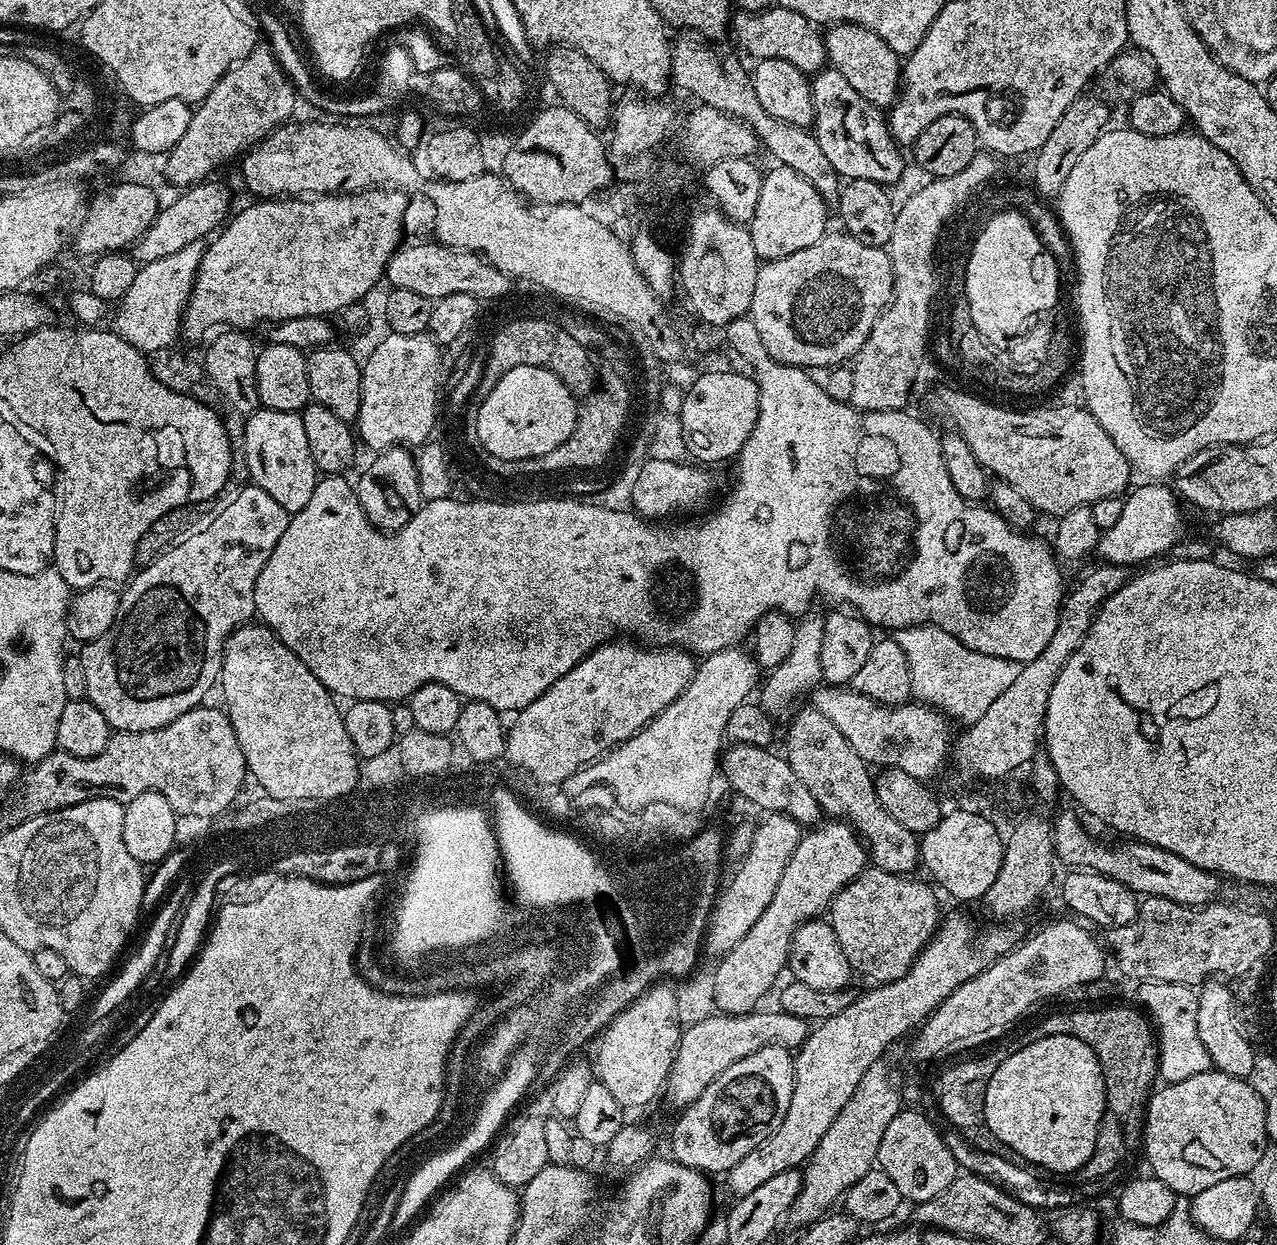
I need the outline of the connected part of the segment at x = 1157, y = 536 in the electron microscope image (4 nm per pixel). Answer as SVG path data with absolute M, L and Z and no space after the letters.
M1146 482L1129 497L1125 497L1122 516L1114 527L1101 531L1098 547L1100 560L1120 567L1133 566L1150 560L1162 553L1169 553L1172 547L1183 539L1184 520L1181 503L1173 489L1160 482Z

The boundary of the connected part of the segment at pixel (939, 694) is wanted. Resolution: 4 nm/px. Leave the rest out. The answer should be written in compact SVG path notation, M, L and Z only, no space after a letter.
M915 624L913 628L895 629L894 638L906 654L910 666L912 696L919 703L943 712L960 726L978 722L1002 693L1014 686L1022 665L1010 658L994 658L970 650L961 640L946 634L933 624Z

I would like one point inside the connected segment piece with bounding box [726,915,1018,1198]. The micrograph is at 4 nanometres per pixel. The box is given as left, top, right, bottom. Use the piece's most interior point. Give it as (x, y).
(829, 1064)

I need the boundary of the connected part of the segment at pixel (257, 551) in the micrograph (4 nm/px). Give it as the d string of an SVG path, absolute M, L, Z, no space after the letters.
M255 486L247 487L242 489L212 521L209 519L205 523L202 534L194 534L190 538L186 538L186 542L174 546L154 562L143 565L127 581L126 587L128 589L123 589L120 592L118 618L114 618L114 626L110 626L110 630L106 630L106 634L102 634L102 638L89 640L81 647L84 649L79 649L78 655L82 674L86 674L86 690L88 691L86 698L94 706L98 706L98 710L102 710L102 718L106 718L106 722L115 731L145 732L146 730L158 730L165 728L167 724L174 722L191 708L201 707L205 703L204 695L211 688L214 688L220 675L220 661L224 651L224 643L228 641L228 637L236 629L243 628L256 616L254 586L258 582L258 574L262 574L262 566L266 566L266 562L270 562L270 554L274 554L274 546L278 546L278 538L282 538L282 534L286 530L290 513L282 510L282 506L278 506L278 502L274 502L274 498L270 498L270 494L266 494L266 490Z

